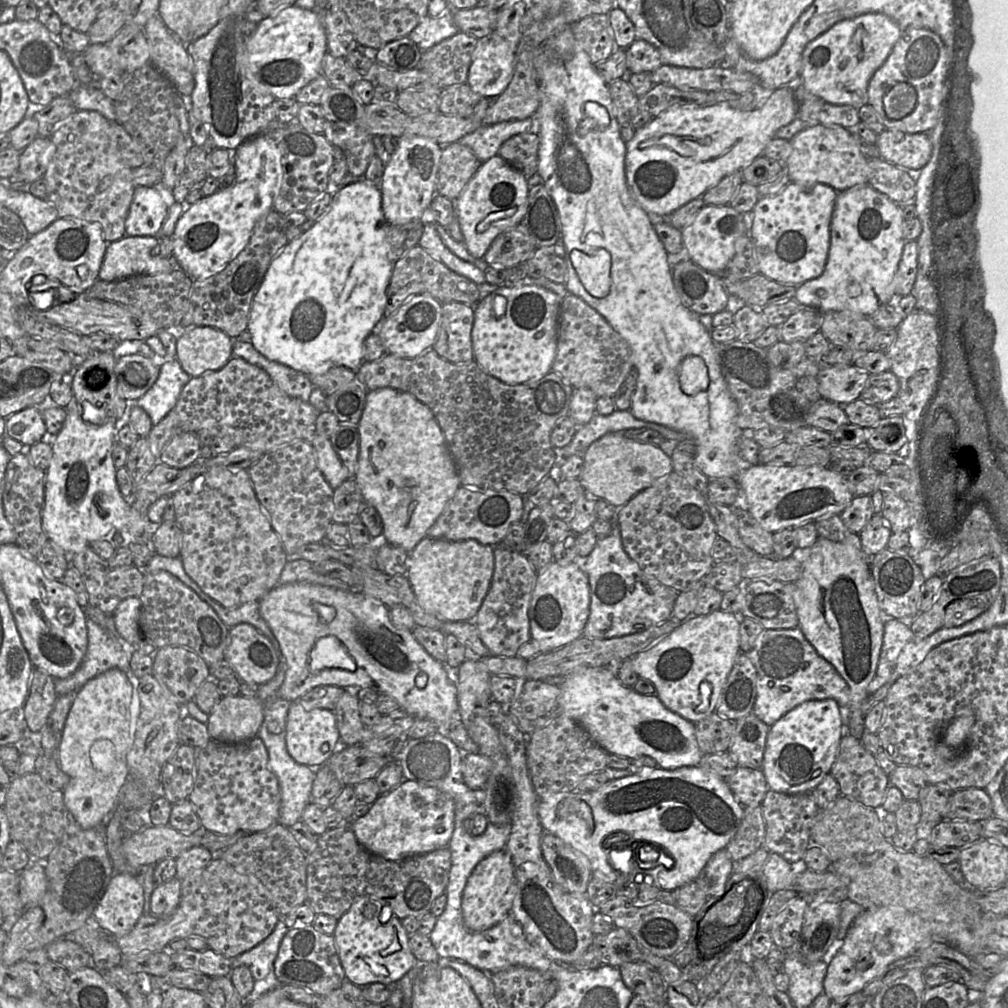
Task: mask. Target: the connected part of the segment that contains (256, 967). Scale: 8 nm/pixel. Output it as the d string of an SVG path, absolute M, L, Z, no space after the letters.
M283 920L276 924L272 933L252 949L231 958L231 968L246 966L250 969L255 982L265 981L267 977L274 977L274 961L279 947L288 928Z

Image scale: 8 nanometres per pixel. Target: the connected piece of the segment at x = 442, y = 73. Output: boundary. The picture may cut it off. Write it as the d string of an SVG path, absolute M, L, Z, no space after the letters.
M458 32L422 52L418 68L429 73L438 87L466 84L478 42L476 37Z

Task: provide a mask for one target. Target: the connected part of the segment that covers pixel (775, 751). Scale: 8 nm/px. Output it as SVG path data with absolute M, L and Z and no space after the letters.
M834 699L808 700L769 727L761 770L770 790L799 794L813 791L835 761L845 733L845 713Z

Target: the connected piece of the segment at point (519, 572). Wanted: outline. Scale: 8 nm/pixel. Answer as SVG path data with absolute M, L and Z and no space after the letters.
M502 543L493 548L494 570L489 590L474 618L480 638L491 655L514 657L519 647L530 641L528 610L537 572L521 553Z

